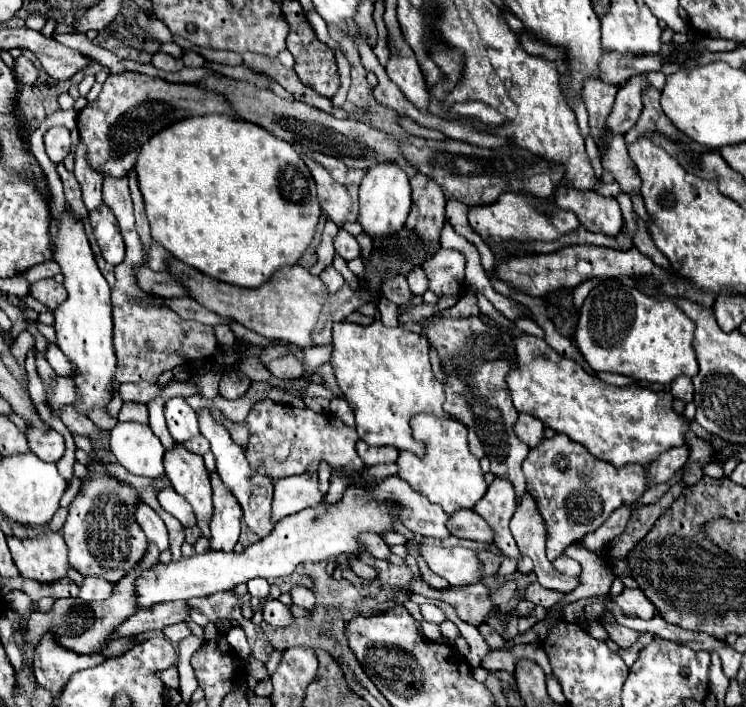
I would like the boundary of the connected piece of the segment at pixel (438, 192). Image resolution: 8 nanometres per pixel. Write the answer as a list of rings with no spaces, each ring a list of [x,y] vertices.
[[[415,174],[411,178],[411,212],[407,218],[407,226],[415,230],[431,246],[431,256],[441,248],[439,234],[445,224],[445,196],[441,186],[437,186],[431,178],[423,174]]]

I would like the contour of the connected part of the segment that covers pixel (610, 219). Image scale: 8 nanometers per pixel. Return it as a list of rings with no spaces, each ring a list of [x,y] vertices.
[[[559,184],[555,188],[553,198],[559,208],[571,210],[579,218],[581,226],[585,226],[589,232],[615,236],[621,230],[623,216],[615,198],[607,198],[591,190],[575,190],[573,186],[565,184]]]

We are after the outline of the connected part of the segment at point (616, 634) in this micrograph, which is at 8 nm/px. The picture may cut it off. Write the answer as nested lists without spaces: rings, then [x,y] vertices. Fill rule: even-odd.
[[[599,620],[599,624],[603,624],[603,628],[607,630],[607,634],[609,634],[609,638],[617,644],[617,646],[621,646],[621,648],[629,648],[635,640],[637,640],[637,636],[639,636],[639,632],[635,632],[635,630],[631,630],[631,628],[625,628],[625,626],[621,626],[621,624],[611,624],[611,622],[607,622],[607,620]]]

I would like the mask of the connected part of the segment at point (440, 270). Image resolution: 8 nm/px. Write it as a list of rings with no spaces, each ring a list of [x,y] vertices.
[[[441,248],[431,260],[423,264],[429,278],[429,290],[441,296],[459,294],[465,280],[465,256],[457,250]]]

